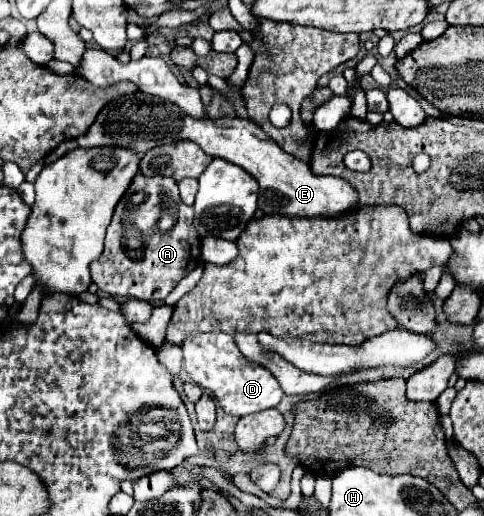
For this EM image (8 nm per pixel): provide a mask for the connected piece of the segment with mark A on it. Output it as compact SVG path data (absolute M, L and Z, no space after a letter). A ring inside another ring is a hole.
M138 174L130 192L116 204L110 226L106 228L104 252L90 264L92 282L98 290L120 296L138 298L146 302L162 302L174 286L190 274L200 262L200 236L192 224L194 210L180 200L180 224L172 224L168 232L160 232L158 220L166 204L178 204L178 182L164 176ZM128 242L140 242L138 248L130 248Z

